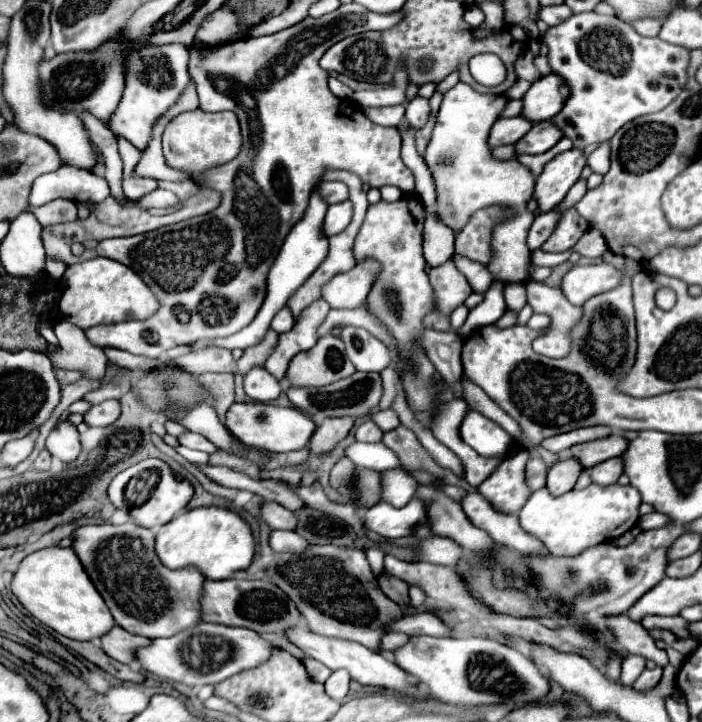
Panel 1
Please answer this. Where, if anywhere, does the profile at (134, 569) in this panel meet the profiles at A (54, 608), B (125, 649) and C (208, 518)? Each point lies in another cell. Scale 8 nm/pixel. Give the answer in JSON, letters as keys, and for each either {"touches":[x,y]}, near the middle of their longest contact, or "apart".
{"A":{"touches":[94,584]},"B":{"touches":[134,633]},"C":{"touches":[174,568]}}

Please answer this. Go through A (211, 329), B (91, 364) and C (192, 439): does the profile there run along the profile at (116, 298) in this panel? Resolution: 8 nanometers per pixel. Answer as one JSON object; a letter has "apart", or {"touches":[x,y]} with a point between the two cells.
{"A":{"touches":[142,280]},"B":{"touches":[74,324]},"C":"apart"}

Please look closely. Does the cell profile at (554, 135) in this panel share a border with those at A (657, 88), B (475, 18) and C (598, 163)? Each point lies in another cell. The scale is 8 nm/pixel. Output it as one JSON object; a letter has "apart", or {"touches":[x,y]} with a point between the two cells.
{"A":{"touches":[556,128]},"B":"apart","C":"apart"}

